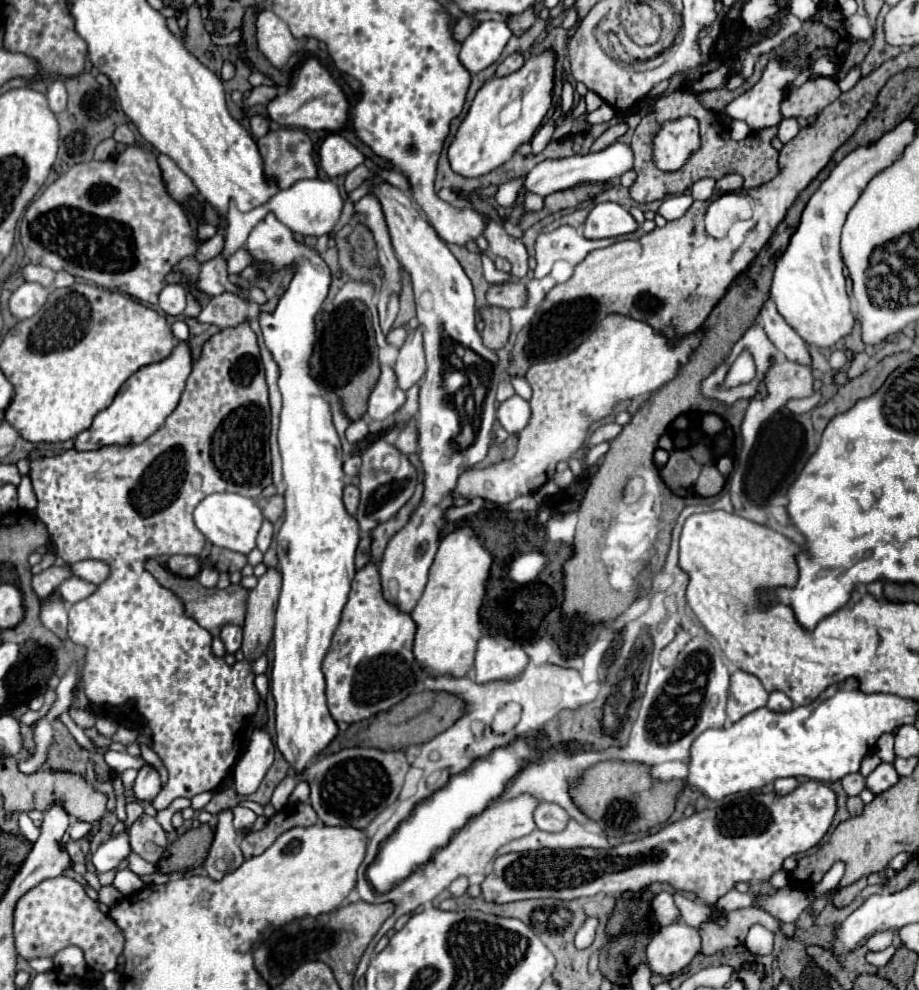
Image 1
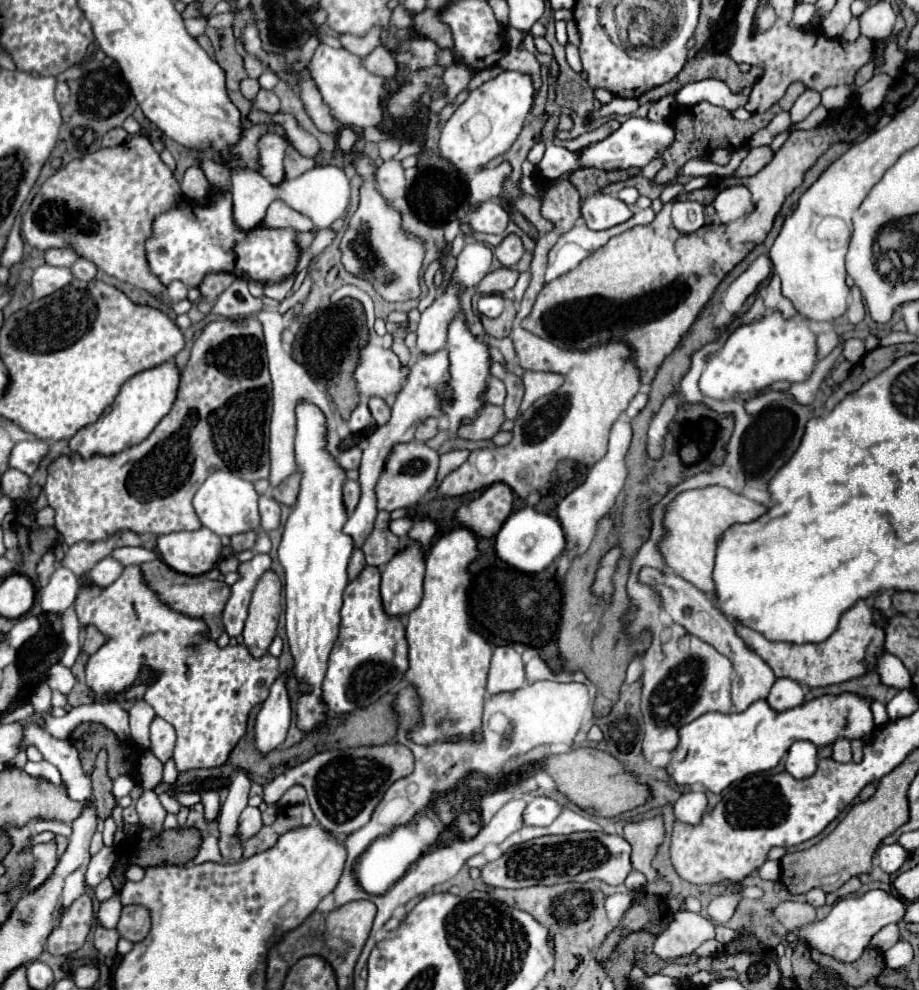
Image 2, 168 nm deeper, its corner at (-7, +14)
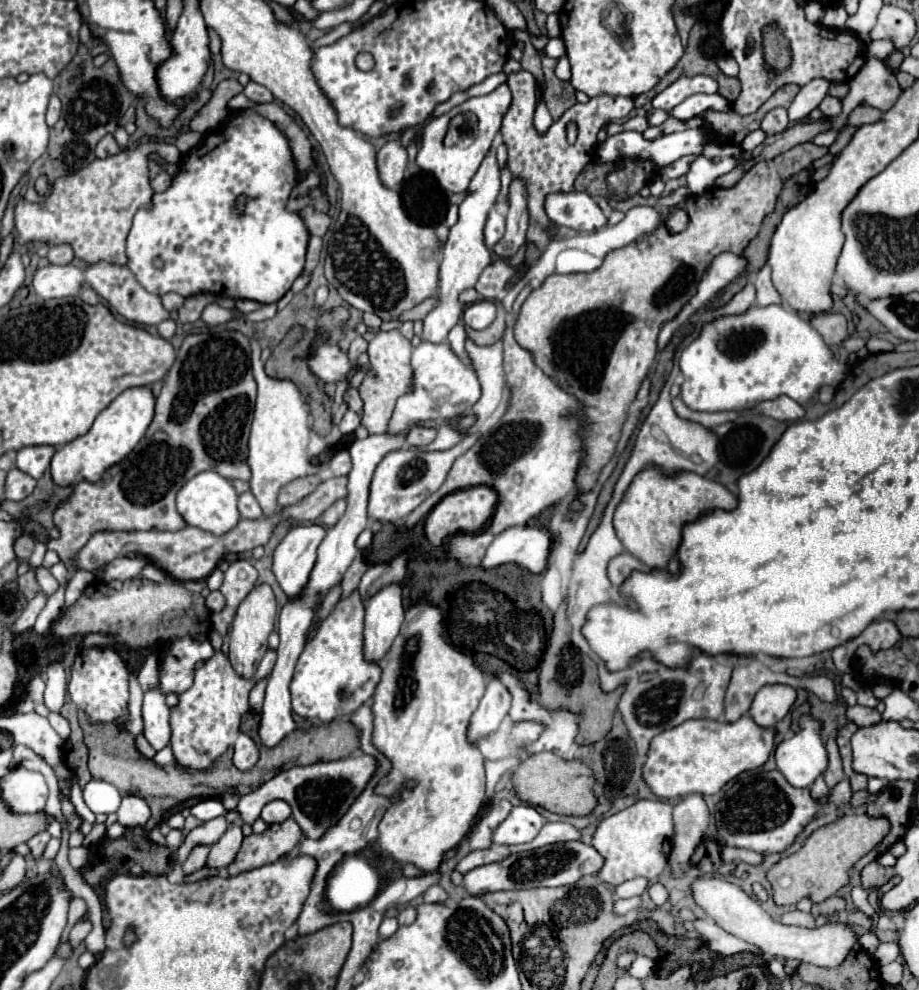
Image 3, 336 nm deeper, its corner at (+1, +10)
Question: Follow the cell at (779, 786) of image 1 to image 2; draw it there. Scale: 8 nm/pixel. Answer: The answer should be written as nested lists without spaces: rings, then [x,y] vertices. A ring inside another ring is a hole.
[[[809,740],[795,742],[787,752],[787,772],[797,780],[813,776],[817,770],[817,752],[817,746]]]

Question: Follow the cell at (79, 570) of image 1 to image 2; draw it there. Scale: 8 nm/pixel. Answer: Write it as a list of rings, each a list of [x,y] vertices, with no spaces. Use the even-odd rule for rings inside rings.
[[[117,548],[117,552],[113,552],[113,558],[121,560],[125,566],[129,564],[143,564],[143,562],[151,562],[157,558],[155,552],[147,550],[147,548]]]

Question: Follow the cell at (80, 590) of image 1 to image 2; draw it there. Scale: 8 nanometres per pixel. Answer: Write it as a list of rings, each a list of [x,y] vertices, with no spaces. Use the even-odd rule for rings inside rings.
[[[109,556],[109,558],[105,558],[105,560],[101,560],[101,562],[97,562],[93,566],[93,570],[89,572],[89,578],[93,580],[95,586],[109,586],[109,584],[113,584],[121,576],[123,568],[125,566],[119,560]]]

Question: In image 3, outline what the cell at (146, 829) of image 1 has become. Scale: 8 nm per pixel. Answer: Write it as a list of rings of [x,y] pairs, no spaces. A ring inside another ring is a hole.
[[[123,796],[121,806],[117,810],[119,824],[125,828],[135,828],[135,826],[145,826],[147,820],[151,818],[149,804],[139,798],[139,796]]]

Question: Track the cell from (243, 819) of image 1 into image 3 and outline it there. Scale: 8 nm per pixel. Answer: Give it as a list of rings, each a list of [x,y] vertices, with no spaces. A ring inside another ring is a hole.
[[[239,822],[229,824],[225,834],[211,846],[211,852],[209,852],[209,858],[207,858],[207,866],[213,866],[213,868],[227,866],[235,858],[235,854],[239,852],[243,838],[245,836],[243,836],[241,824]]]

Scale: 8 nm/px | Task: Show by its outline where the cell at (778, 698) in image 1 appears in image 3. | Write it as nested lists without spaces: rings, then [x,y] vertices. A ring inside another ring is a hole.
[[[767,684],[757,692],[749,716],[763,728],[775,726],[791,710],[795,700],[795,688],[783,684]]]

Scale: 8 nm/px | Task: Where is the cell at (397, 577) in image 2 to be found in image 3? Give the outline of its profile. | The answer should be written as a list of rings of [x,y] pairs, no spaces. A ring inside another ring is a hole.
[[[393,582],[367,598],[365,606],[365,658],[381,660],[391,648],[405,618],[403,586]]]

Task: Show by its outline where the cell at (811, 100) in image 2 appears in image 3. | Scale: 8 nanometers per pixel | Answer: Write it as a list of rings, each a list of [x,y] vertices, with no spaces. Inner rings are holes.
[[[817,78],[817,80],[811,80],[809,84],[805,84],[799,90],[799,94],[795,96],[795,100],[791,102],[791,106],[787,108],[789,120],[791,122],[805,120],[809,116],[809,112],[821,104],[827,90],[829,90],[829,82],[823,78]]]

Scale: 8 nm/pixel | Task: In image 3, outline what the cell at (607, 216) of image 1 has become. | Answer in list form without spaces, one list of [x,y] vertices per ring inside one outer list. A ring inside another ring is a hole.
[[[559,192],[545,200],[547,216],[557,226],[569,226],[579,232],[595,232],[607,224],[603,210],[587,192]]]

